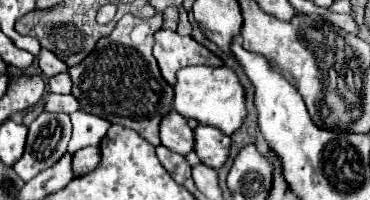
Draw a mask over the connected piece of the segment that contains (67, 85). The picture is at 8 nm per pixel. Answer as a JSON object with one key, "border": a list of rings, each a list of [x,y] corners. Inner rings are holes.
{"border":[[[58,73],[58,75],[50,77],[48,85],[50,85],[52,93],[70,93],[70,89],[72,89],[72,81],[70,81],[68,73]]]}

